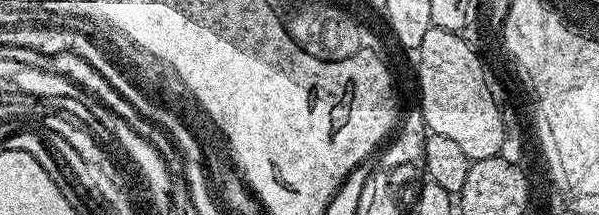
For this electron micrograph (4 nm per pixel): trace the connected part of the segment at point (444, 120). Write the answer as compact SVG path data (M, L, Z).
M433 28L425 32L417 57L426 129L453 140L464 150L465 156L480 162L500 153L504 129L497 98L489 92L482 75L485 62L475 55L474 48L459 32Z

